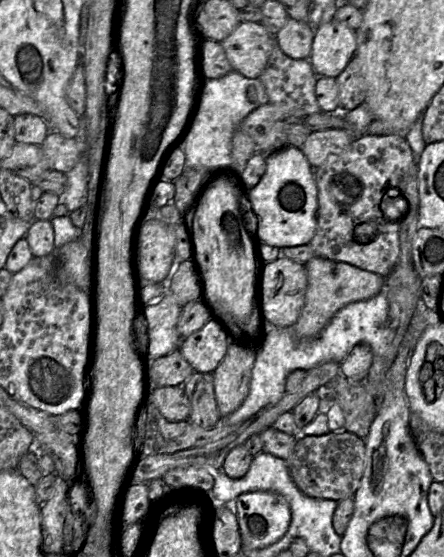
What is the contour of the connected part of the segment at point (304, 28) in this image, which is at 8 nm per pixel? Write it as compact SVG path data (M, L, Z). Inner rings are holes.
M287 19L286 24L274 36L282 52L292 59L309 59L314 29L307 22Z

